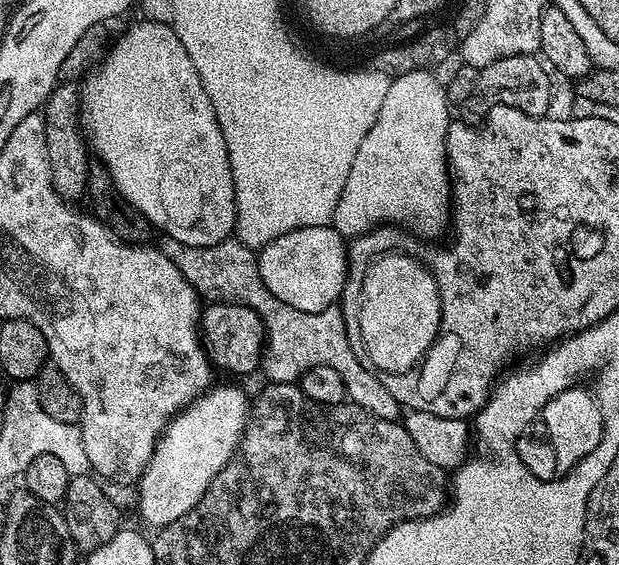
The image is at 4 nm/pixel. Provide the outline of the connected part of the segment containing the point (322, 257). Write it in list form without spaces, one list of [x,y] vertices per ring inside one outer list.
[[[333,225],[294,229],[263,247],[265,287],[278,300],[298,311],[322,312],[341,299],[348,274],[348,258],[345,237]]]

